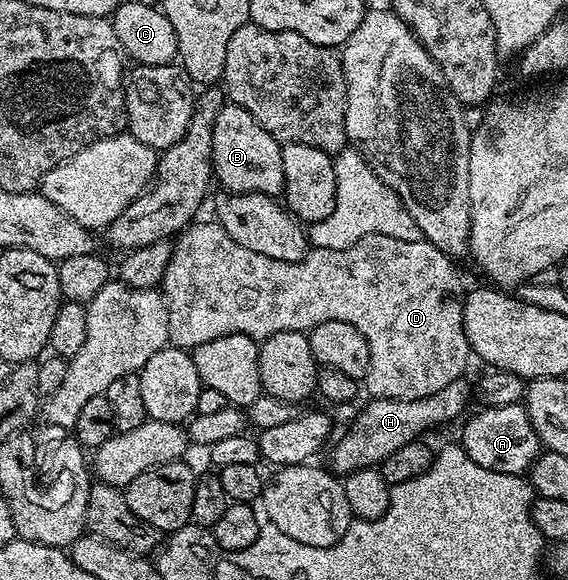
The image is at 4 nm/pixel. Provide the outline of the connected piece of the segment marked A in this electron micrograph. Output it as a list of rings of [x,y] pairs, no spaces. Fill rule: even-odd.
[[[520,402],[494,408],[485,406],[480,410],[482,412],[475,413],[461,428],[459,443],[467,458],[483,466],[483,470],[495,470],[495,474],[525,476],[543,451],[542,442],[537,437],[526,405]]]

